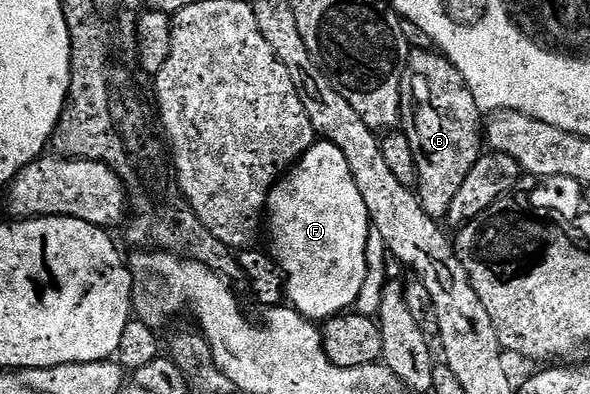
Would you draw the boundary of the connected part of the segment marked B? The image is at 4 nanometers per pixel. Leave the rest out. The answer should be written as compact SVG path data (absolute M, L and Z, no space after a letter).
M415 49L406 56L403 69L403 80L399 86L403 103L411 103L411 123L415 131L411 135L411 144L415 150L415 160L419 170L419 186L417 194L425 213L439 221L446 216L449 205L453 203L453 197L457 189L461 189L465 177L469 177L469 169L479 160L481 154L481 112L477 101L473 101L473 93L469 93L469 85L465 85L465 77L451 62L447 56L435 49Z

